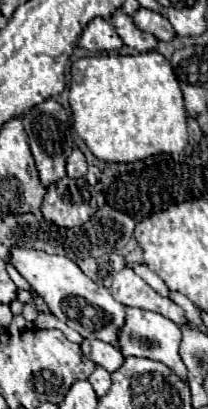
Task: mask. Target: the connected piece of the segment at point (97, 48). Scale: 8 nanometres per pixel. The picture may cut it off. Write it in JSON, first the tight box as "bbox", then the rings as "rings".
{"bbox":[79,18,125,52],"rings":[[[95,18],[83,30],[79,38],[79,46],[89,52],[115,52],[115,50],[121,50],[125,44],[107,20]]]}

